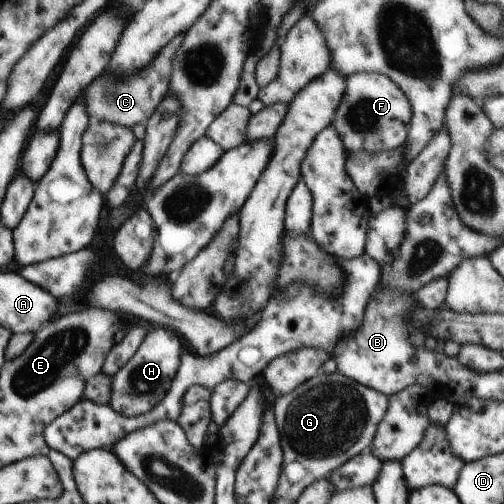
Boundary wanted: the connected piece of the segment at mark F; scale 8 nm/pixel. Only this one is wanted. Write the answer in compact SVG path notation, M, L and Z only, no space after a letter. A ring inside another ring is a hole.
M358 72L346 77L346 94L331 125L342 136L347 154L357 154L360 150L376 154L403 146L408 138L410 120L410 100L394 81L378 72Z

